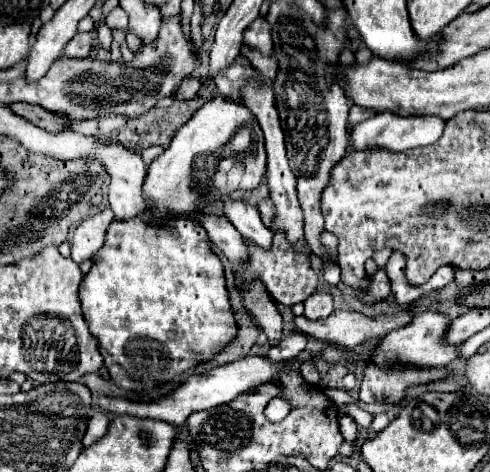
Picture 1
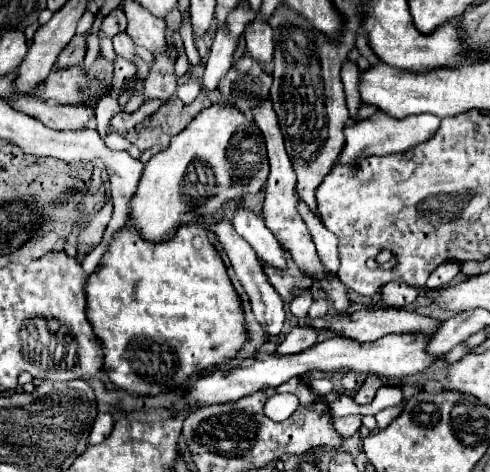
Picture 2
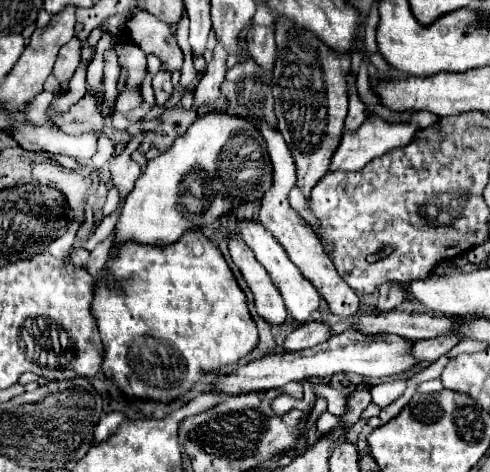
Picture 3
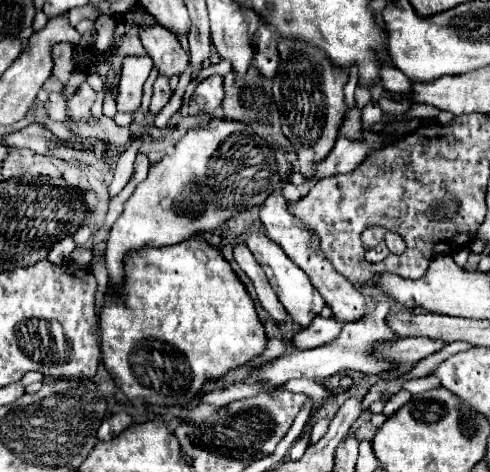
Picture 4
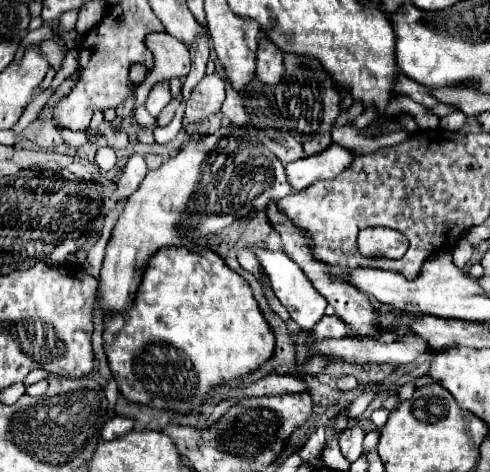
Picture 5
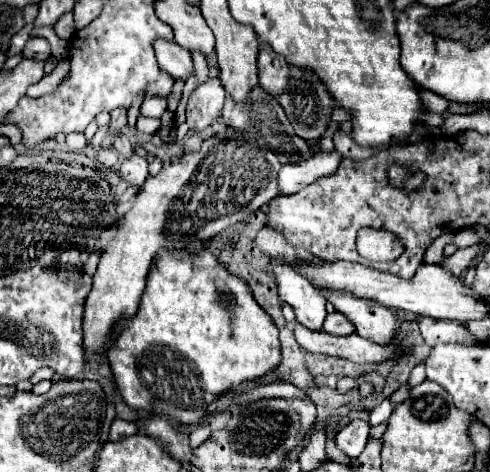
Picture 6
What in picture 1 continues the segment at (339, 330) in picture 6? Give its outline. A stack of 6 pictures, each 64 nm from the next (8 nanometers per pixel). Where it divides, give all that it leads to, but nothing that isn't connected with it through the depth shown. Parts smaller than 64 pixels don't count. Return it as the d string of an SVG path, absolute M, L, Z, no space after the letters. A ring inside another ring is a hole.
M292 332L280 344L272 346L266 356L274 364L280 364L280 362L286 362L286 360L294 360L306 348L306 342L308 342L308 336L300 336L298 332Z

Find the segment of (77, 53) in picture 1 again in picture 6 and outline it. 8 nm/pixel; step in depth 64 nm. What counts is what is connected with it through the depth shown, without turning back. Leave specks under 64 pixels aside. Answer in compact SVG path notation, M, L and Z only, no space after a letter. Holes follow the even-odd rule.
M30 38L28 44L24 46L22 52L26 58L36 58L36 60L48 60L52 56L52 48L46 38Z

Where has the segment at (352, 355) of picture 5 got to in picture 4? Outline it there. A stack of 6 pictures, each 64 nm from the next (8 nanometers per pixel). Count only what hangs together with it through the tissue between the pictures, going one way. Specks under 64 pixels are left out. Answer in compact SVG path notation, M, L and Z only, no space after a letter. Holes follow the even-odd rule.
M394 338L392 344L384 344L378 348L376 356L388 356L390 360L396 360L398 364L410 364L420 362L426 356L442 350L446 342L442 340L428 340L428 338Z

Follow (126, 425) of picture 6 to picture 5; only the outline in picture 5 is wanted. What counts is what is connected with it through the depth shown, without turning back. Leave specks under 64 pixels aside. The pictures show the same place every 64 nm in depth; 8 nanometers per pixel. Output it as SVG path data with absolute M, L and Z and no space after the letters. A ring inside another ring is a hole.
M114 416L112 420L108 420L100 432L102 440L114 440L126 432L130 432L134 426L134 420L132 418L126 418L126 416Z

